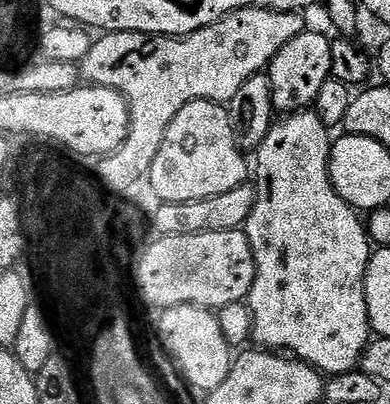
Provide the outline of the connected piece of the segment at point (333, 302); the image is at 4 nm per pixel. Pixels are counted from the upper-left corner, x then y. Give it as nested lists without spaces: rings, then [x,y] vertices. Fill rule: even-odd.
[[[299,111],[289,115],[282,115],[273,122],[272,128],[260,147],[256,151],[258,157],[252,161],[252,177],[256,182],[254,206],[246,219],[244,232],[248,243],[252,247],[254,256],[255,275],[250,288],[248,306],[250,308],[250,335],[255,346],[267,351],[285,351],[297,360],[306,361],[323,375],[347,373],[358,369],[362,352],[372,340],[370,316],[366,307],[366,264],[370,261],[372,242],[368,236],[367,226],[359,214],[332,187],[330,182],[330,147],[332,137],[329,137],[327,125],[318,118],[313,111]]]

